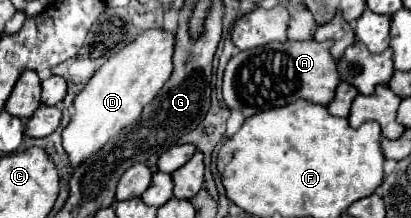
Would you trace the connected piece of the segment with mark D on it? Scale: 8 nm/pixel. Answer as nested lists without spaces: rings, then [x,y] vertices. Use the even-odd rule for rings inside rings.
[[[148,30],[140,34],[132,44],[122,48],[122,52],[114,54],[82,88],[82,92],[74,98],[74,112],[70,124],[62,130],[62,146],[70,158],[72,168],[78,168],[86,158],[96,154],[106,142],[116,138],[126,126],[134,124],[146,104],[160,92],[162,84],[170,78],[172,72],[172,54],[174,54],[174,36],[164,30]]]

